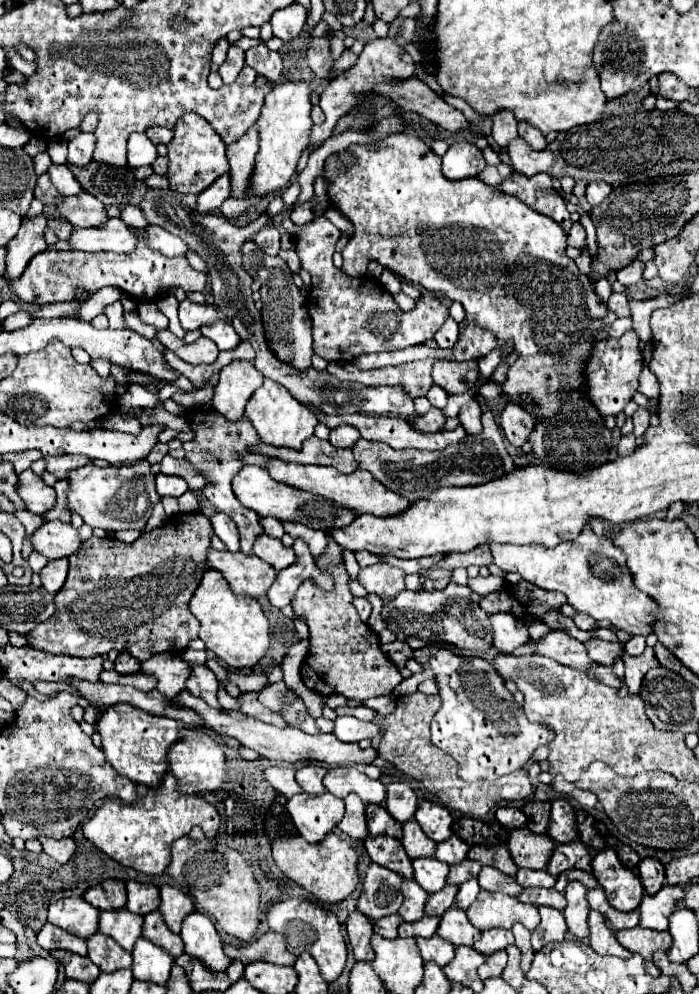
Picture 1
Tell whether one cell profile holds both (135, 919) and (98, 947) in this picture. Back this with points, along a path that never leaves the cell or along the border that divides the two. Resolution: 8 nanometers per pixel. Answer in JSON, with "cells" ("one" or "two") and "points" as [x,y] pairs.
{"cells":"two","points":[[98,931],[101,934],[104,934],[106,937],[111,937],[119,946],[121,946],[122,949],[125,949],[127,952],[131,953]]}

